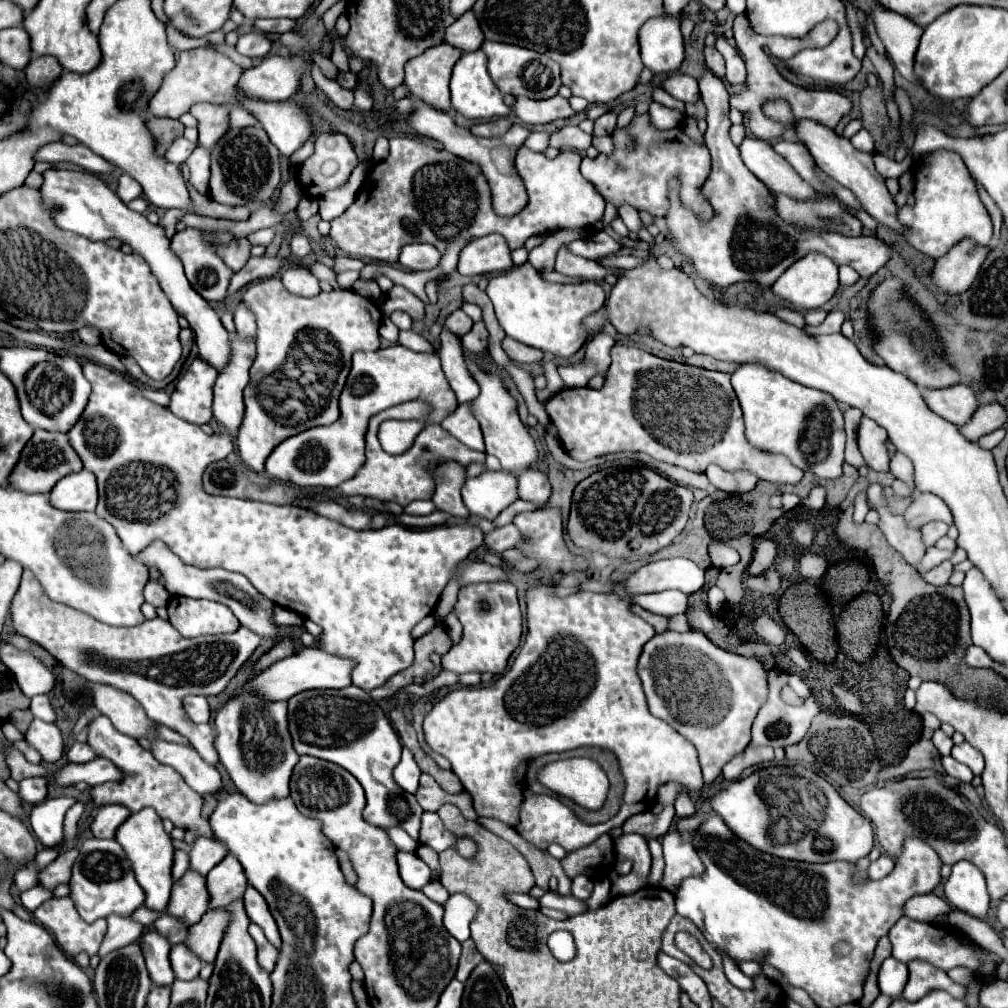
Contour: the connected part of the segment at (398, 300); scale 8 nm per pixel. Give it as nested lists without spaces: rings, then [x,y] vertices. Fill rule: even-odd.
[[[393,286],[392,290],[386,294],[386,302],[382,304],[382,312],[386,312],[386,310],[404,310],[418,324],[424,320],[424,304],[420,302],[420,298],[416,298],[404,286]]]

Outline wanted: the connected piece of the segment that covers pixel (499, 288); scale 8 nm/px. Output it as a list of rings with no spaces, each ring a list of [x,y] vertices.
[[[528,262],[492,276],[488,282],[488,296],[506,336],[528,346],[538,346],[542,352],[550,352],[558,358],[570,358],[582,348],[586,342],[582,318],[602,308],[606,300],[604,290],[594,282],[552,284]]]

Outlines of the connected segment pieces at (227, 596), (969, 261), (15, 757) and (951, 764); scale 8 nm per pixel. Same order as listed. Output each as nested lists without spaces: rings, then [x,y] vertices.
[[[160,540],[150,542],[142,552],[134,554],[134,560],[138,564],[144,564],[146,568],[156,568],[160,574],[160,582],[172,596],[178,594],[178,596],[186,596],[186,598],[194,598],[194,600],[212,600],[212,602],[226,604],[236,614],[236,618],[240,620],[242,626],[254,630],[256,634],[260,634],[264,638],[274,636],[276,626],[270,620],[274,604],[268,598],[264,598],[260,592],[256,592],[256,588],[250,584],[250,580],[246,576],[228,572],[228,570],[200,570],[194,566],[188,566],[176,554],[172,554],[166,548],[166,544]]]
[[[962,240],[956,244],[956,248],[936,260],[930,274],[932,284],[942,294],[958,296],[960,292],[968,290],[988,252],[988,246],[978,246],[972,240]]]
[[[6,746],[4,748],[4,754],[6,754],[6,764],[8,764],[8,768],[10,768],[10,776],[18,782],[18,780],[22,780],[22,778],[28,778],[28,776],[44,776],[46,774],[46,770],[38,764],[38,766],[34,766],[34,764],[30,764],[26,758],[24,758],[24,754],[20,752],[20,750],[16,750],[14,746]]]
[[[944,756],[944,758],[942,758],[942,766],[944,766],[944,770],[946,770],[948,776],[952,776],[952,778],[956,778],[956,780],[960,780],[960,782],[970,782],[970,780],[974,778],[972,770],[970,770],[968,766],[956,762],[952,756]]]

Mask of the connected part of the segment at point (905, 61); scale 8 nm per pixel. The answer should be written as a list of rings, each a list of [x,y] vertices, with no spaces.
[[[880,4],[872,6],[870,18],[876,26],[876,34],[884,42],[888,58],[892,58],[894,68],[908,82],[916,82],[912,66],[914,66],[914,54],[918,48],[918,40],[922,36],[922,28],[912,24],[912,20],[900,16],[898,12],[892,12]]]

